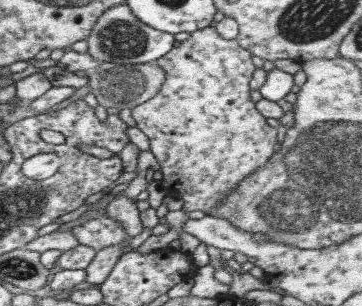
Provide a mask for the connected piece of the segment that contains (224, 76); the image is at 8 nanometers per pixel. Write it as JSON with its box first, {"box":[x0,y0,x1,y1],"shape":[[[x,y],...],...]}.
{"box":[132,27,278,214],"shape":[[[207,27],[203,30],[194,32],[190,37],[181,42],[180,46],[172,47],[172,50],[165,54],[162,58],[152,62],[156,66],[159,66],[165,72],[165,79],[160,91],[151,99],[132,110],[132,118],[136,121],[136,127],[140,128],[150,140],[150,151],[156,158],[156,167],[162,172],[163,178],[160,181],[160,186],[163,188],[166,195],[171,197],[180,198],[184,201],[182,211],[186,214],[192,212],[192,210],[202,210],[206,213],[209,210],[213,210],[231,190],[235,190],[239,184],[251,174],[254,174],[259,168],[269,163],[272,155],[278,149],[278,140],[276,134],[278,134],[276,127],[271,127],[266,123],[266,117],[262,116],[257,111],[255,103],[250,98],[250,81],[252,80],[252,74],[256,67],[252,61],[252,54],[249,50],[242,48],[239,42],[234,40],[226,40],[221,37],[216,28]]]}

